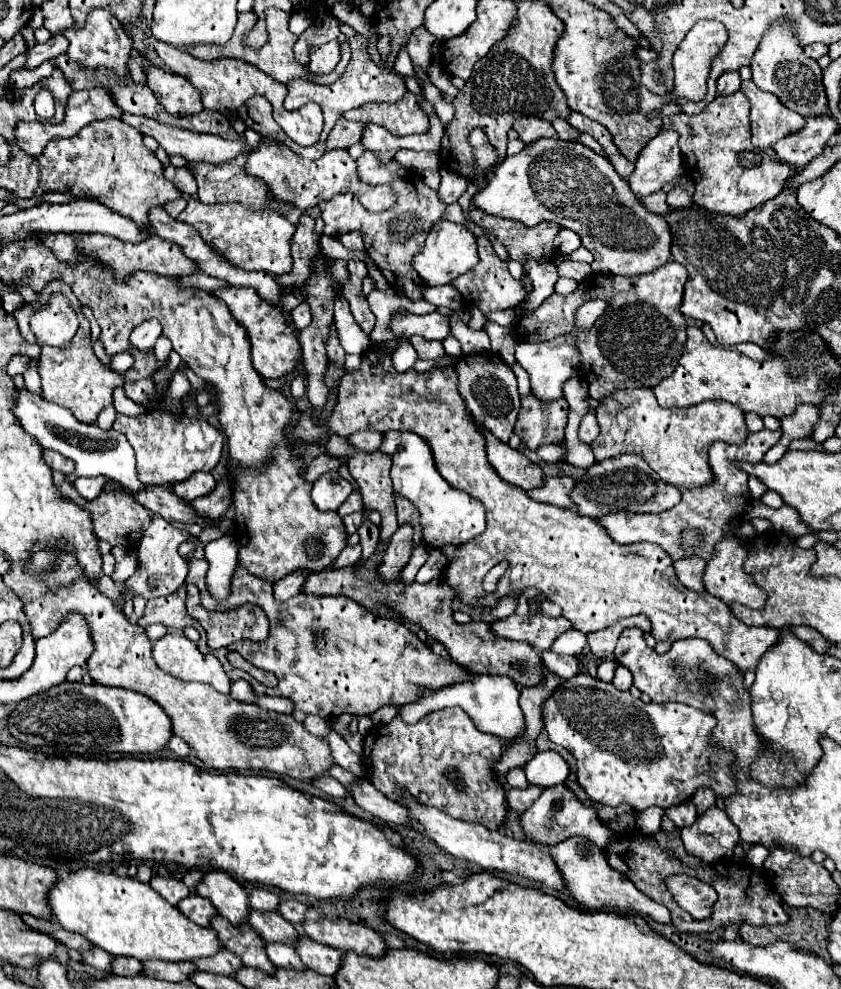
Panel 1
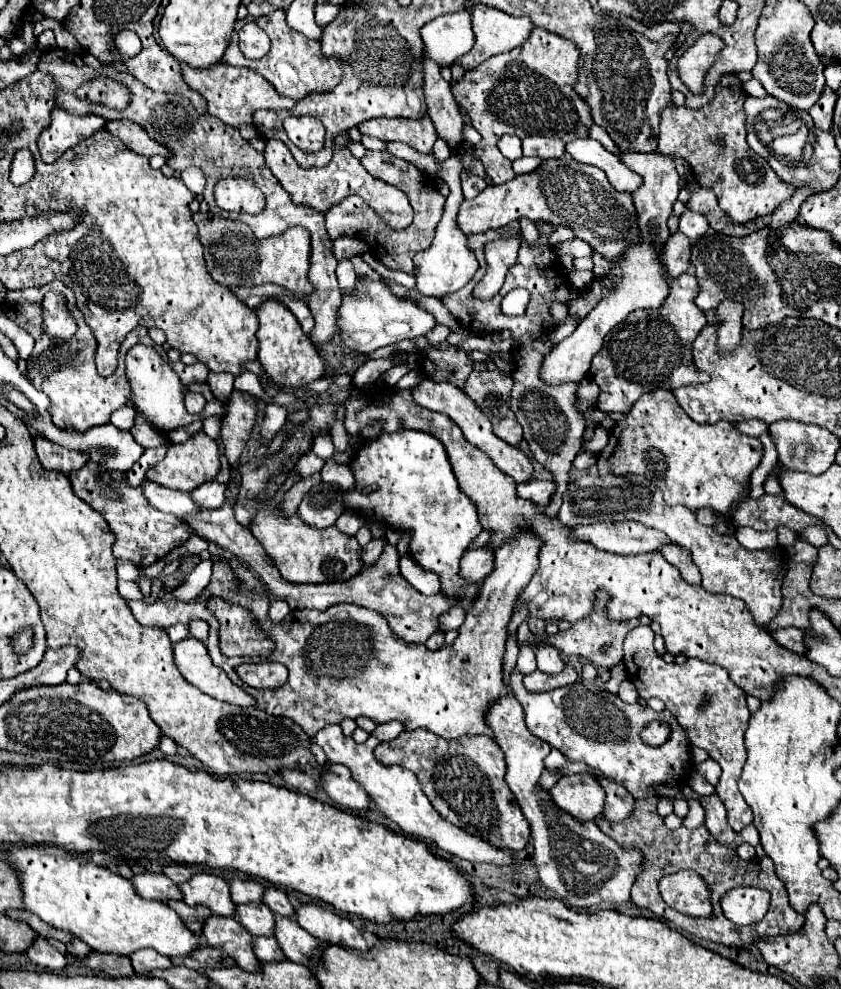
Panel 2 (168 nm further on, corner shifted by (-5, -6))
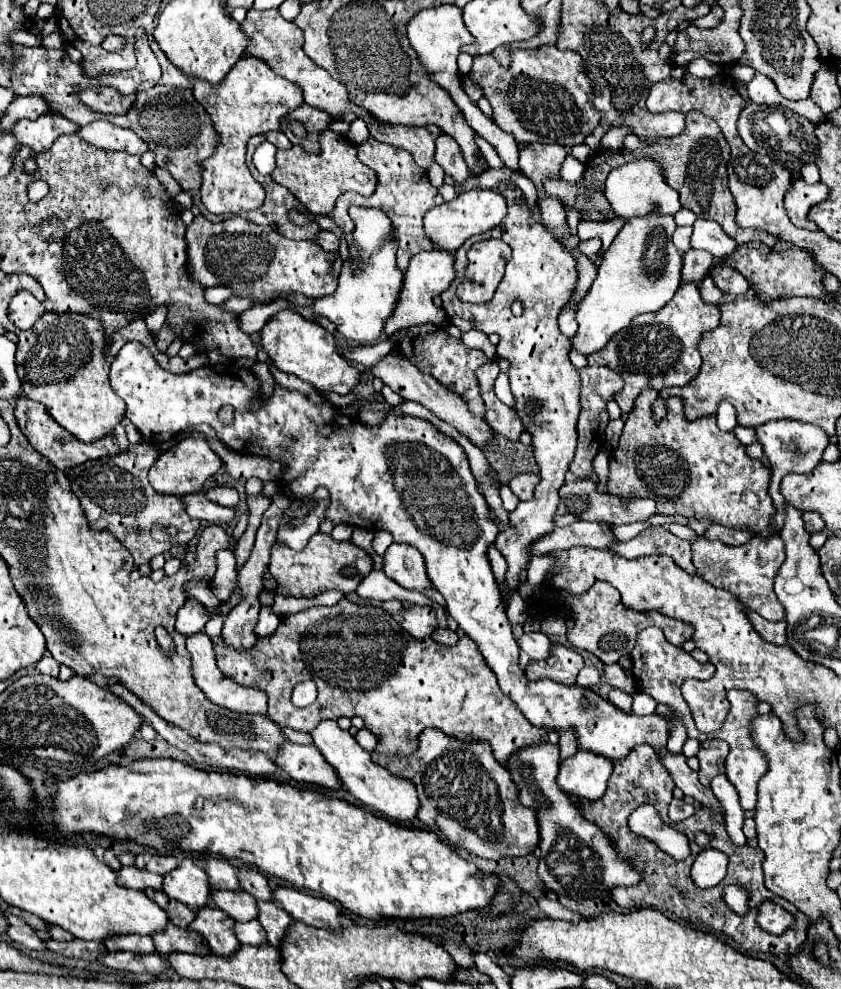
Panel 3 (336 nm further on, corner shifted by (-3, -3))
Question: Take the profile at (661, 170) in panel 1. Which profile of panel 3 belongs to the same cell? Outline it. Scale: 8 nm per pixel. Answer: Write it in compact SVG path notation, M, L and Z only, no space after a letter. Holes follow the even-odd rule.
M648 212L646 216L632 216L626 220L624 228L606 250L598 276L576 312L580 328L570 340L572 350L584 356L594 354L606 346L614 332L626 328L634 316L664 308L680 286L682 254L672 244L674 228L674 216L660 212Z

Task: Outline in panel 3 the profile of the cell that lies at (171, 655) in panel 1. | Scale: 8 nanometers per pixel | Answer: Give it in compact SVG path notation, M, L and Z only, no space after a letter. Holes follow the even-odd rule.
M198 632L188 636L186 640L186 648L192 656L192 676L194 682L198 684L198 688L206 694L206 698L222 708L234 710L234 712L242 712L242 714L266 714L266 694L258 688L244 688L240 684L236 684L234 680L228 680L216 666L216 658L214 658L214 650L212 650L212 640L208 634Z

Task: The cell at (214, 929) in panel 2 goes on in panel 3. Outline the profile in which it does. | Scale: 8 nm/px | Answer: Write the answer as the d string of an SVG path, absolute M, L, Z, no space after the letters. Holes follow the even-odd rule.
M200 908L190 928L206 938L216 956L232 956L240 948L240 942L234 936L234 920L220 908Z

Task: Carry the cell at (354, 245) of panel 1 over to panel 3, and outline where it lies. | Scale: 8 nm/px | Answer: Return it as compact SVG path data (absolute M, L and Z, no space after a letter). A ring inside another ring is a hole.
M326 230L320 232L320 236L318 236L316 242L318 242L318 244L322 246L322 250L326 250L326 252L338 252L338 246L340 246L338 236L336 236L334 232L326 232Z

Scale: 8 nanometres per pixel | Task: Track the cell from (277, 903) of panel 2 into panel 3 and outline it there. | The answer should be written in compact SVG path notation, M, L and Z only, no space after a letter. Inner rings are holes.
M242 868L242 870L240 870L240 884L242 884L242 888L244 888L246 892L250 892L256 900L268 900L268 902L274 900L274 890L270 888L268 878L262 876L262 874L256 872L256 870Z

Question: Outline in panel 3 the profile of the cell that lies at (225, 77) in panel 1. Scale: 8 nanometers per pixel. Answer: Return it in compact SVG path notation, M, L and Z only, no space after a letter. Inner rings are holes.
M252 56L240 58L234 68L226 74L220 84L210 84L206 80L194 78L194 98L204 106L210 114L216 132L220 134L220 144L216 154L204 160L202 172L202 202L212 214L230 214L230 212L248 212L256 210L264 204L266 192L252 178L244 154L246 142L250 136L280 130L280 118L298 108L304 100L300 96L300 88L296 84L288 84L288 80L280 80L262 60Z

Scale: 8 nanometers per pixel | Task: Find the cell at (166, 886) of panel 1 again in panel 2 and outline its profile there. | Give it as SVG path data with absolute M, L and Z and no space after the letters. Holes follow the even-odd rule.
M138 873L132 877L132 885L134 891L144 899L182 899L182 893L174 885L174 881L162 873Z

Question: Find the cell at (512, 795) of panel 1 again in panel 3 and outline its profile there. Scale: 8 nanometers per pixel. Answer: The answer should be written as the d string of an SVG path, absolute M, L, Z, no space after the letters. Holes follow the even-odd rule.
M560 736L558 746L560 746L560 760L570 758L576 752L576 744L572 744L572 736Z

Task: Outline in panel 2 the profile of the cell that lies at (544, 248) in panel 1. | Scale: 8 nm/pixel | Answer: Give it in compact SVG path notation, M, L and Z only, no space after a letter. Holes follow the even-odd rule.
M500 239L494 243L486 243L484 257L486 257L486 275L474 287L476 299L492 299L505 281L506 271L514 265L518 253L518 239Z

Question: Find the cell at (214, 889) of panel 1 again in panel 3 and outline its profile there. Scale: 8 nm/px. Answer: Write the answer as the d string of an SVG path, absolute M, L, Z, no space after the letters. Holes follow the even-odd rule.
M184 858L182 864L168 876L164 876L164 888L170 898L190 906L192 910L204 908L210 904L212 886L204 868L194 860Z

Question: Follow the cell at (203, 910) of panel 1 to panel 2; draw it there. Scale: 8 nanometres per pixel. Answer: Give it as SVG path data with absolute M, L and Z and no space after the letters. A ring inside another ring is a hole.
M164 901L166 905L170 905L178 917L184 921L184 925L194 931L194 935L200 935L202 933L202 925L204 921L212 915L208 907L202 907L202 905L196 905L196 907L188 907L184 901Z

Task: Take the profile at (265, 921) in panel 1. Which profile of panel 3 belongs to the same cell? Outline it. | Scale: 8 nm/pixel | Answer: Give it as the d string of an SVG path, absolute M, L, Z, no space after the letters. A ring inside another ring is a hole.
M214 890L212 902L236 922L250 922L258 918L258 902L246 890L240 890L240 892Z

